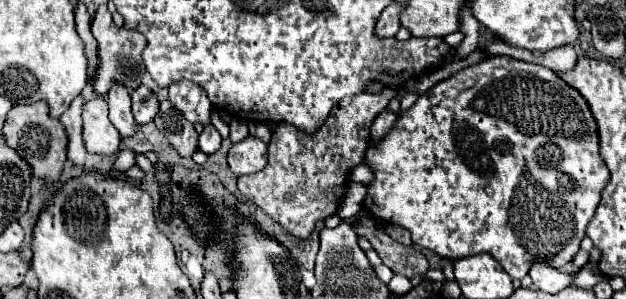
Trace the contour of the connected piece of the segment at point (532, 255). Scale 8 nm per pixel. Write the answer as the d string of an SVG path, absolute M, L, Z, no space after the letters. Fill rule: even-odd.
M489 56L479 64L455 72L447 80L441 80L437 82L437 86L423 92L407 112L401 112L397 116L395 126L389 130L385 138L381 138L379 144L373 144L373 140L369 140L363 162L373 170L373 180L367 184L367 194L363 200L365 212L371 212L373 218L383 220L387 224L399 224L407 228L415 246L429 248L431 252L437 252L443 258L459 260L479 252L491 254L511 278L519 280L529 272L529 268L535 262L543 262L559 270L573 260L585 236L587 222L593 218L595 206L599 206L599 194L609 178L607 166L603 166L603 160L599 156L599 136L595 132L595 120L591 118L587 102L583 102L583 96L579 96L575 88L567 86L553 70L509 56Z

